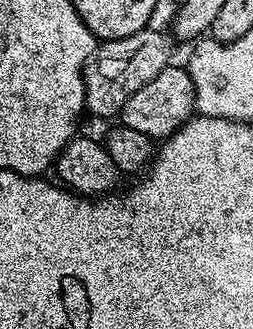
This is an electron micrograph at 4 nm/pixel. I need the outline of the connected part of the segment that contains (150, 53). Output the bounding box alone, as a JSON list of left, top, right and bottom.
[85,28,174,118]

